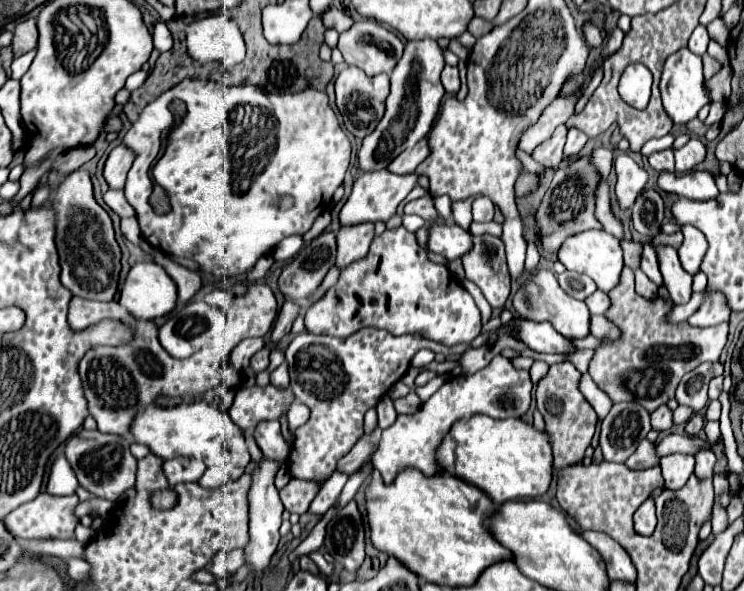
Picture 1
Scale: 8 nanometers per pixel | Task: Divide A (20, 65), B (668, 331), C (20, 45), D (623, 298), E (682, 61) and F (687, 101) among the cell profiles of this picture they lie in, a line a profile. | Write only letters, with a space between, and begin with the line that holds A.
A
B D
C
E F

